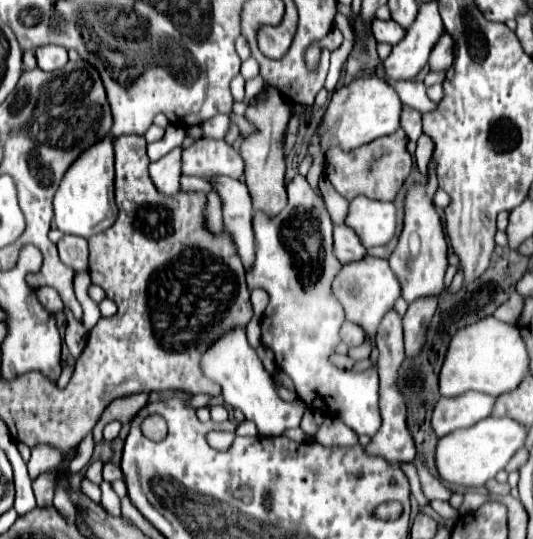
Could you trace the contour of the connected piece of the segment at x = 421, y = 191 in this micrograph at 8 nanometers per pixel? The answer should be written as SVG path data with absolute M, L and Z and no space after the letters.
M431 161L428 165L428 183L412 185L406 193L406 215L404 215L404 229L400 235L400 243L396 251L390 255L388 263L402 285L402 297L406 303L424 297L440 297L444 291L444 273L448 267L448 243L442 227L442 219L432 205L432 195L438 189L438 179L435 164Z

